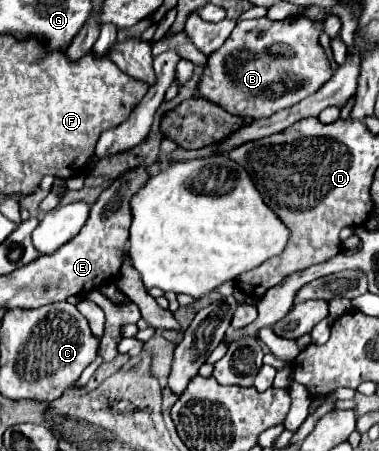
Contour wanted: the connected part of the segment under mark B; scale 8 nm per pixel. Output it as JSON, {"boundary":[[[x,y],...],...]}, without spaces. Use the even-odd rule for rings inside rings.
{"boundary":[[[292,16],[282,22],[274,22],[264,18],[256,20],[244,20],[238,22],[228,40],[222,44],[220,50],[210,54],[208,66],[202,74],[202,80],[198,84],[198,94],[218,106],[222,106],[226,112],[242,118],[266,118],[278,110],[284,110],[288,106],[298,104],[308,94],[314,94],[324,82],[332,78],[330,60],[326,56],[324,46],[320,44],[322,28],[318,28],[312,20],[306,16]]]}

